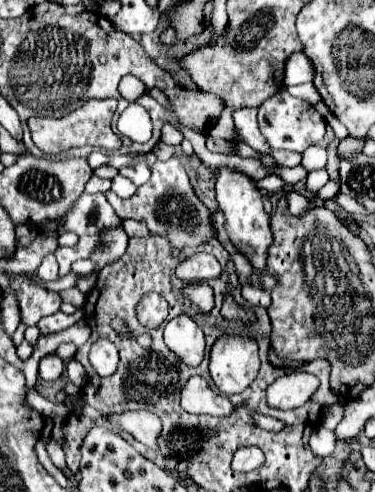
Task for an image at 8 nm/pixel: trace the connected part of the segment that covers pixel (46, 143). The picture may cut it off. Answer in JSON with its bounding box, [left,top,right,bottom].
[28,98,122,153]

